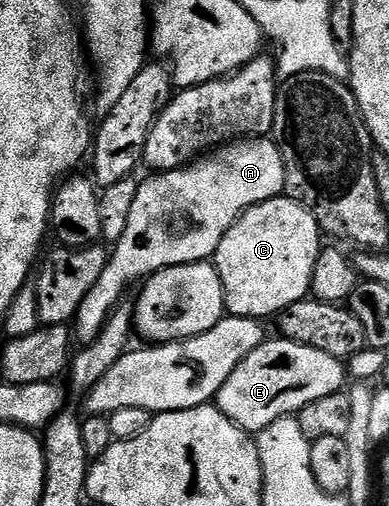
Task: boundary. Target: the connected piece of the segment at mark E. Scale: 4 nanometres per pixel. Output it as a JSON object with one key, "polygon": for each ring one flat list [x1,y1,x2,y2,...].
{"polygon":[[265,340,263,345,250,351,250,355,234,367,230,379,222,383,214,398,220,412,253,435,278,419,299,414,306,403,314,403,314,399,322,399,322,395,334,395,345,388,346,365,341,358,318,351,312,345,275,340]]}

